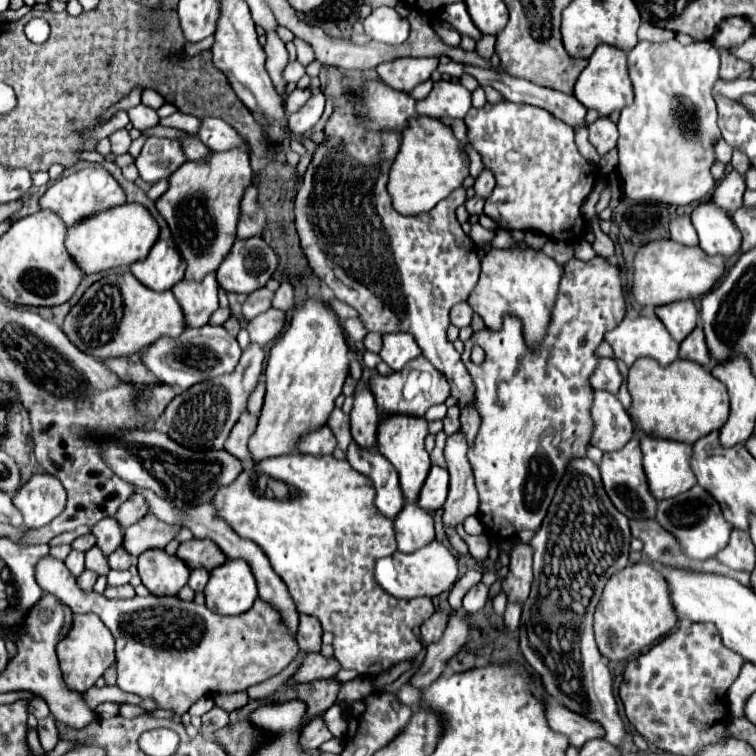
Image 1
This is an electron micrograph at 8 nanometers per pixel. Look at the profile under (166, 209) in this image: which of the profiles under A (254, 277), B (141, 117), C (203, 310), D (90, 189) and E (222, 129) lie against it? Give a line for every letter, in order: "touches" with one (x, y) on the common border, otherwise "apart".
A: touches (225, 255)
B: apart
C: touches (200, 278)
D: apart
E: touches (229, 149)

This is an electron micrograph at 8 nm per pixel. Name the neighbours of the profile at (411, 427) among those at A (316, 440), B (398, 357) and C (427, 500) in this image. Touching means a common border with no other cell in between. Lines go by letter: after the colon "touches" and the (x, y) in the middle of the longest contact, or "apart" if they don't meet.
A: apart
B: apart
C: touches (423, 483)

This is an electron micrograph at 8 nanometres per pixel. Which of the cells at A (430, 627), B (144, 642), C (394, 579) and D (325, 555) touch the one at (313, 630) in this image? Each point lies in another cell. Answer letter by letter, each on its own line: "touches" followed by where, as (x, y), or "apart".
A: apart
B: touches (296, 642)
C: apart
D: touches (315, 618)

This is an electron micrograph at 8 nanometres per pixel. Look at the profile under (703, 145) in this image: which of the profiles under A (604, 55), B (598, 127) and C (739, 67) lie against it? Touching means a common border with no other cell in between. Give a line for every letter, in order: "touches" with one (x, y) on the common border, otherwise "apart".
A: touches (631, 84)
B: touches (618, 135)
C: touches (719, 65)

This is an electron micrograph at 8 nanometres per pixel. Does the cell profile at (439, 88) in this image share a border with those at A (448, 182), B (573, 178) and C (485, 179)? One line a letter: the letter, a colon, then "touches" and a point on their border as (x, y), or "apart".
A: touches (429, 116)
B: touches (467, 113)
C: apart

